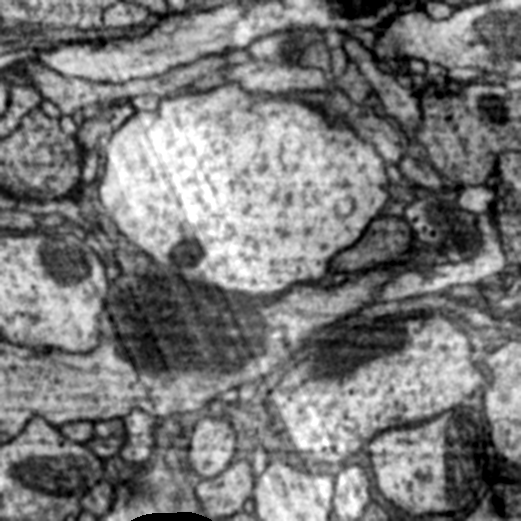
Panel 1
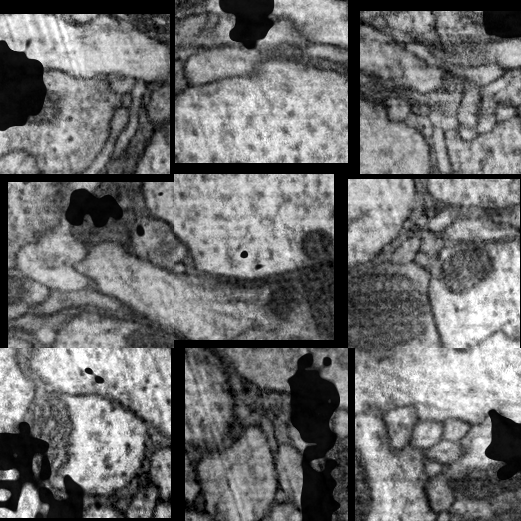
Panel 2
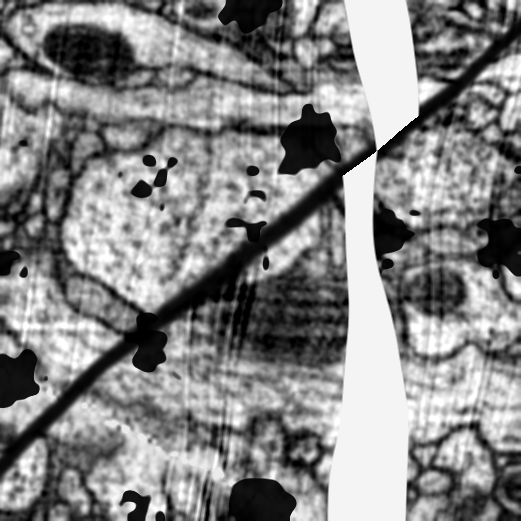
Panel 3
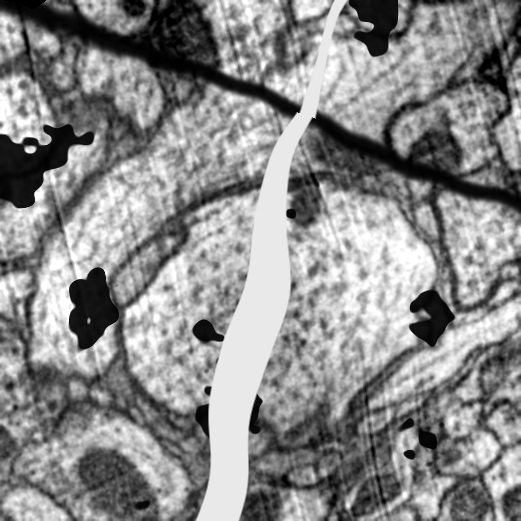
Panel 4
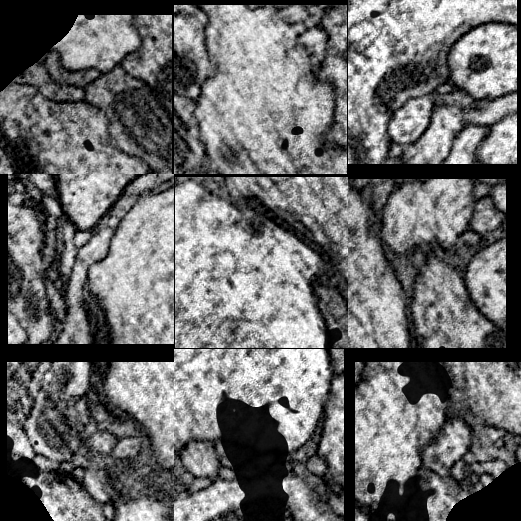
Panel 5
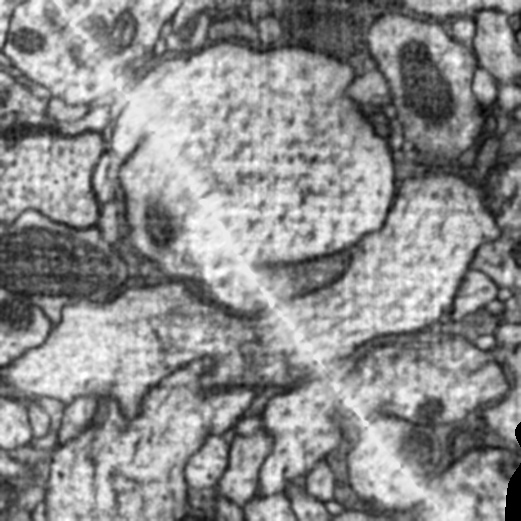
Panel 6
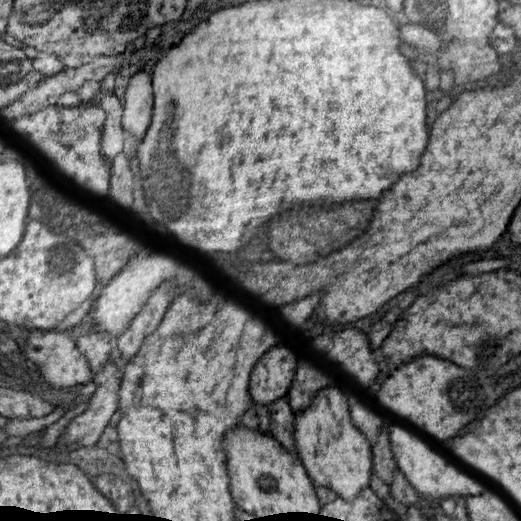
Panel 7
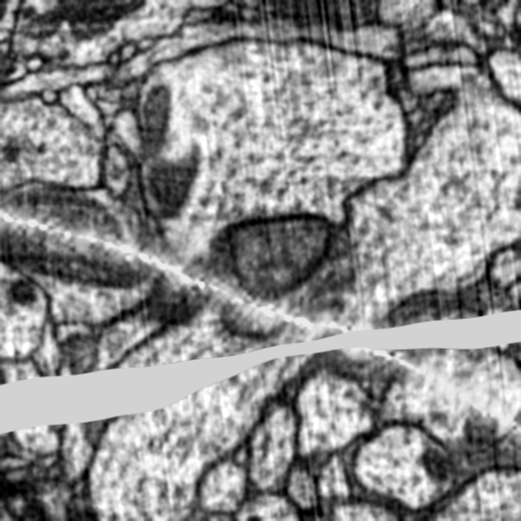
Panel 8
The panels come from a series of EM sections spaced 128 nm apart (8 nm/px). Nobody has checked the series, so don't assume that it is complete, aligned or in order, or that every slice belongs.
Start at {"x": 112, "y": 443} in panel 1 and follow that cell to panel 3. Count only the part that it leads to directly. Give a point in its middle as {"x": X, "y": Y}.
{"x": 430, "y": 481}

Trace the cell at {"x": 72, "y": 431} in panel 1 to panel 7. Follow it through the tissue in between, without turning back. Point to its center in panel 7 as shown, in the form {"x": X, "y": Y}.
{"x": 97, "y": 349}

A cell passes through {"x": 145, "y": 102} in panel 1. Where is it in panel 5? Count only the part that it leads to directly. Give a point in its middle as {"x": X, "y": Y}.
{"x": 52, "y": 434}

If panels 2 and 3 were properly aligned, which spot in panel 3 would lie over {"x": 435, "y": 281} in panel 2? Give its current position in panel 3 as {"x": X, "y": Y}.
{"x": 396, "y": 306}

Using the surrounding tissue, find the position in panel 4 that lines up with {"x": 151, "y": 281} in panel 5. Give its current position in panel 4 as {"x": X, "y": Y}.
{"x": 377, "y": 326}

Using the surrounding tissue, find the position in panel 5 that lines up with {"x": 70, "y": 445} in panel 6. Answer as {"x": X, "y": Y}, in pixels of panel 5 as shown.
{"x": 314, "y": 36}

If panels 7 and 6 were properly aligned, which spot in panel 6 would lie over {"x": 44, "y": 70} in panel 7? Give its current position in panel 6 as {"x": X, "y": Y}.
{"x": 40, "y": 93}

